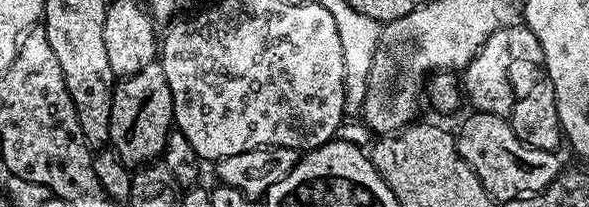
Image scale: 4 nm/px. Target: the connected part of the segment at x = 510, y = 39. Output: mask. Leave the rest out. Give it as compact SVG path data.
M516 22L510 27L496 29L496 33L492 33L492 37L484 41L476 57L461 72L460 86L465 102L471 103L474 111L509 116L516 98L514 71L519 71L522 75L534 75L537 71L541 72L543 67L542 46L530 27Z

